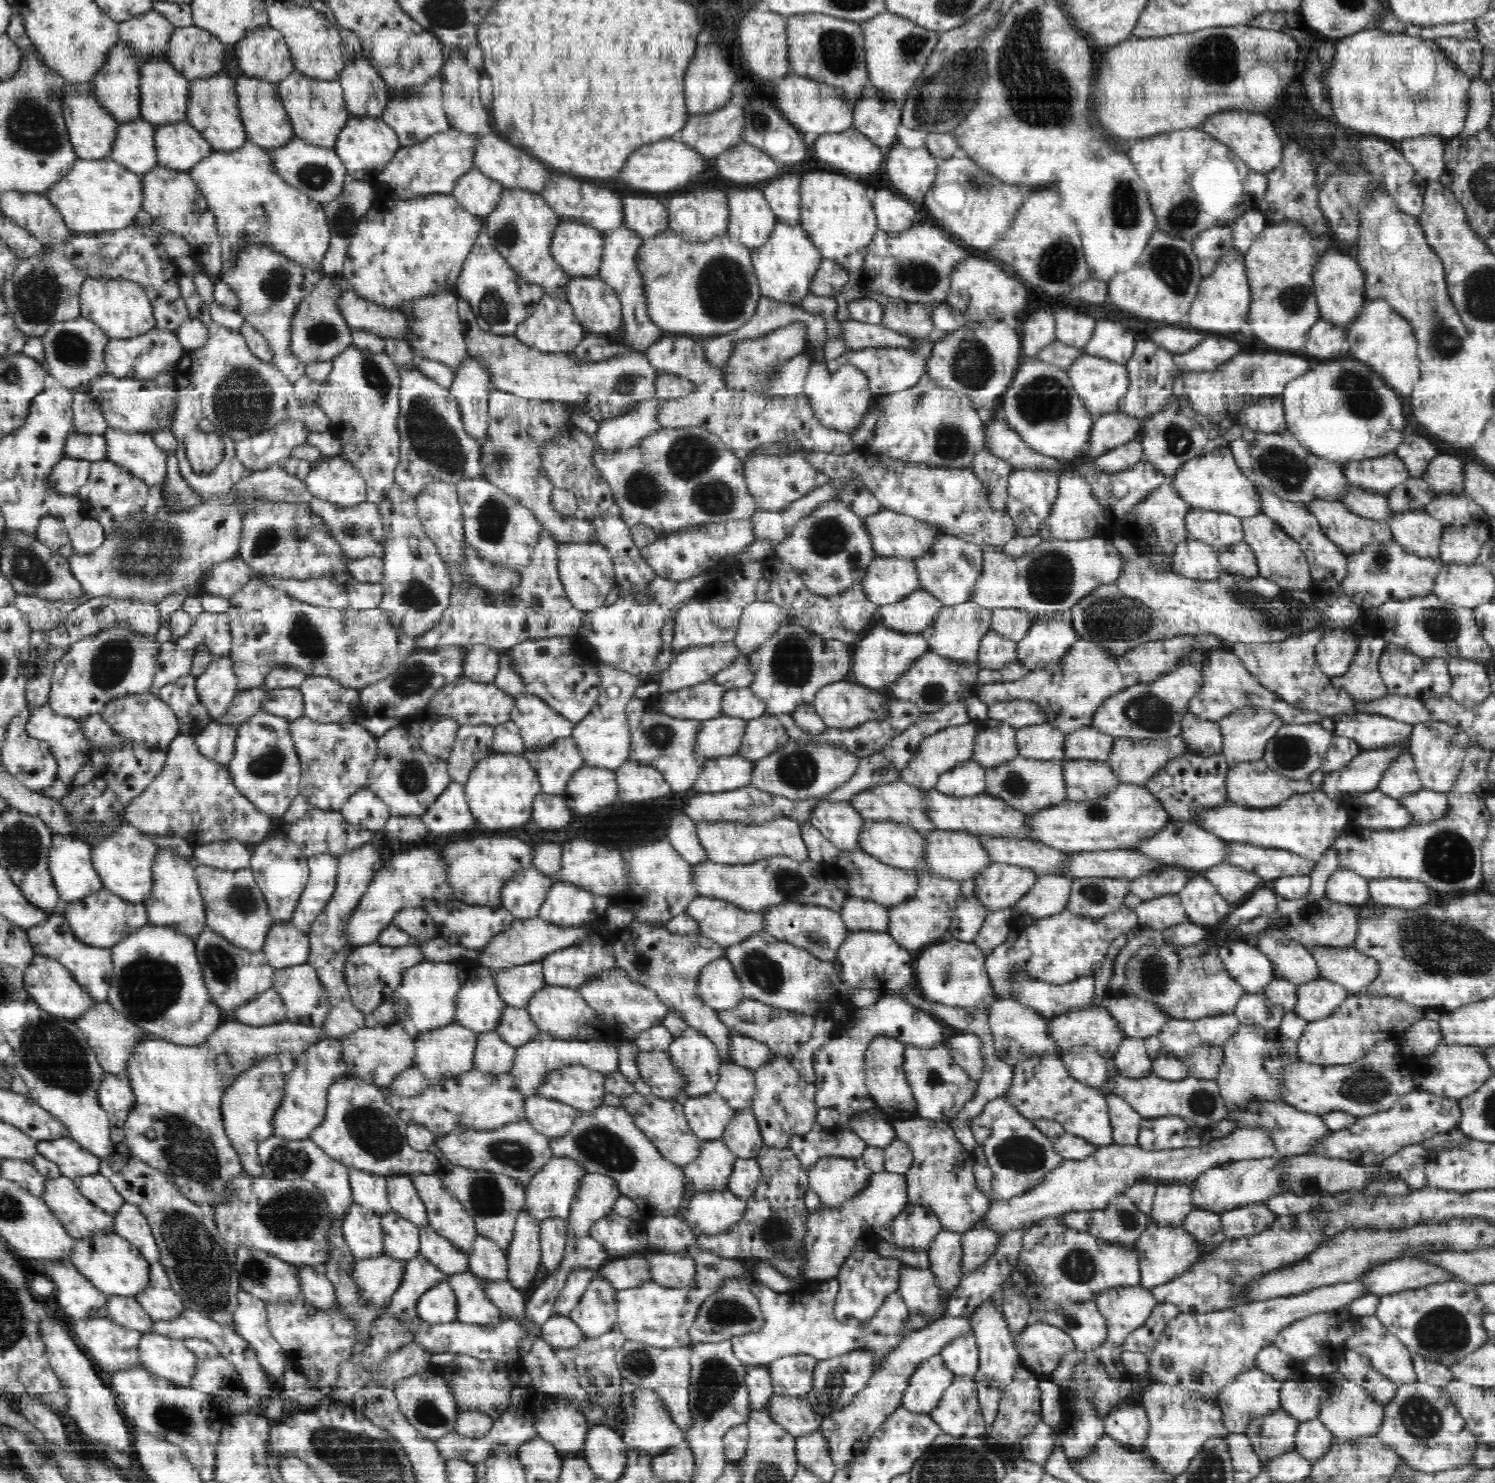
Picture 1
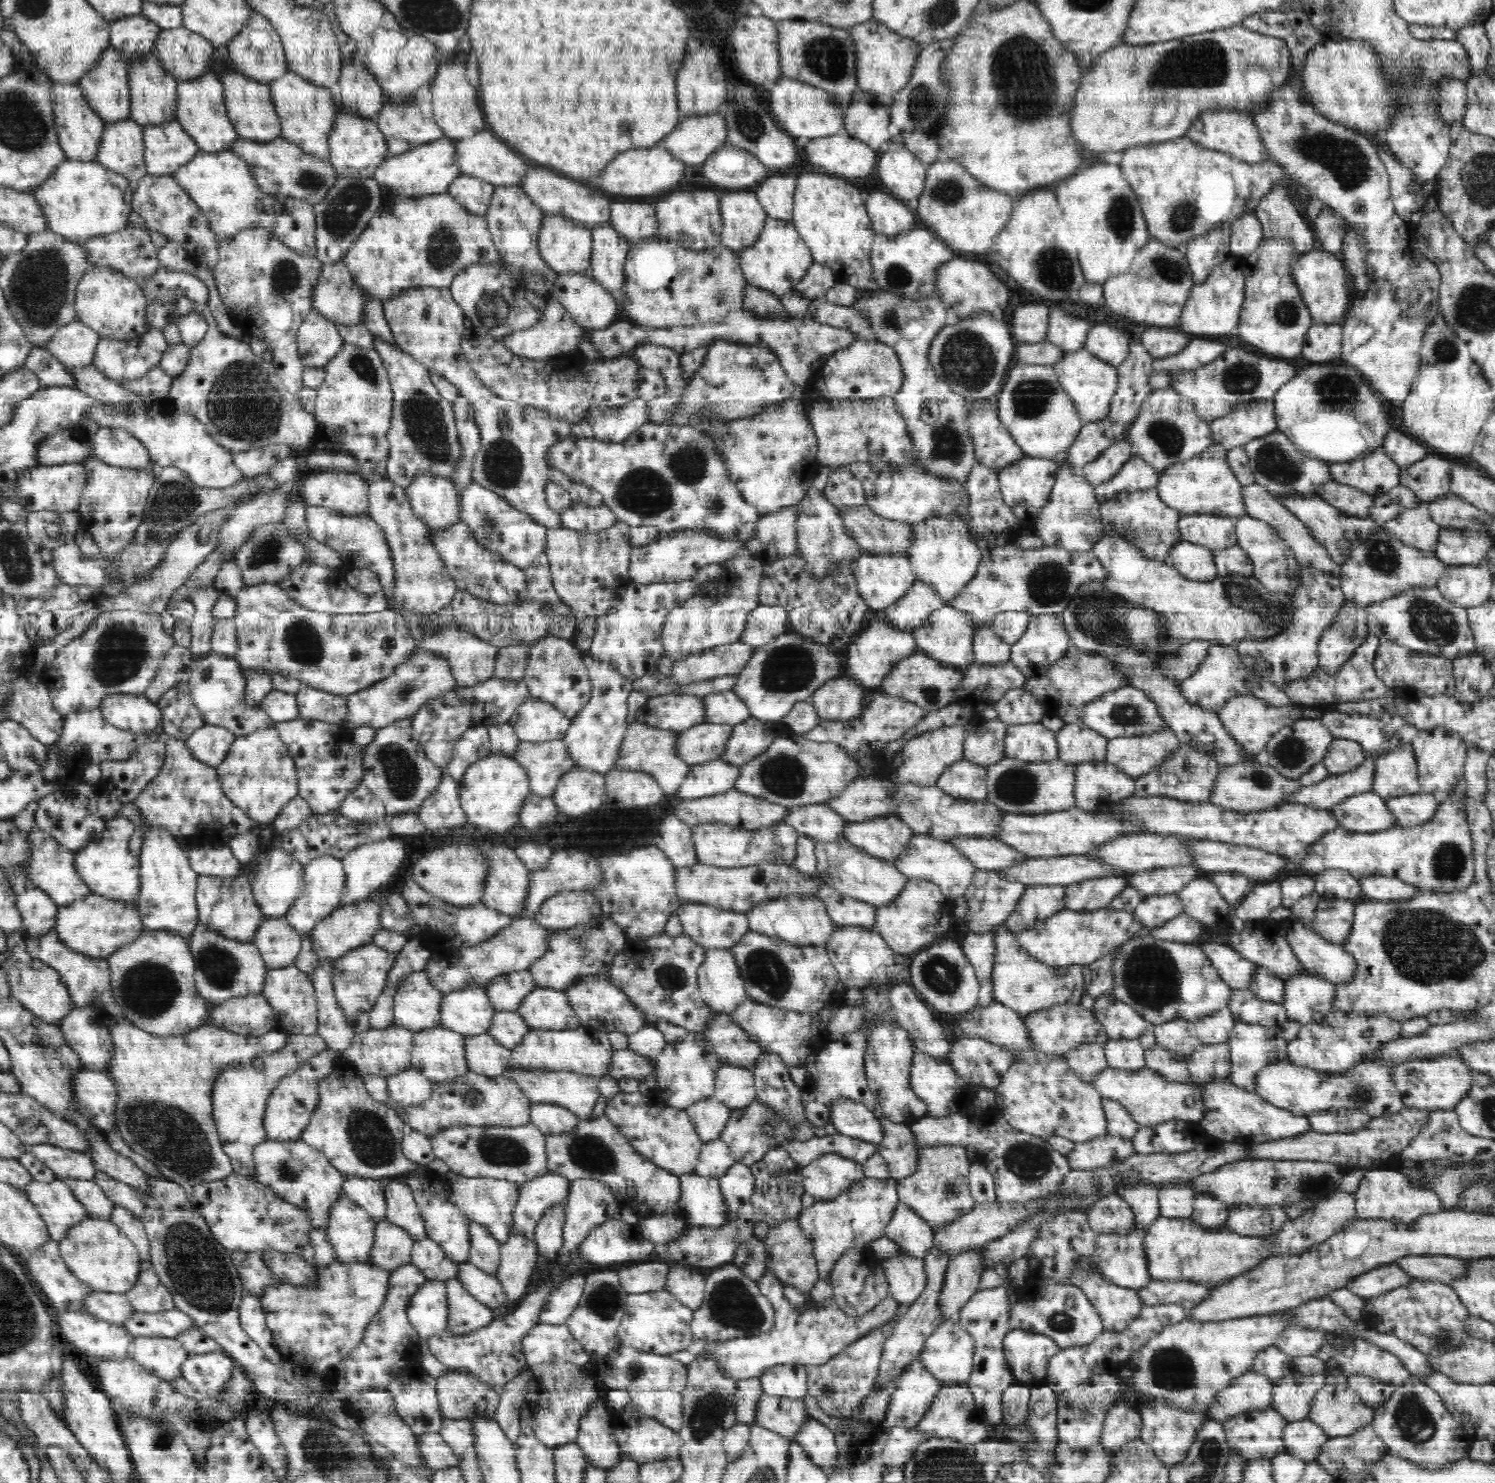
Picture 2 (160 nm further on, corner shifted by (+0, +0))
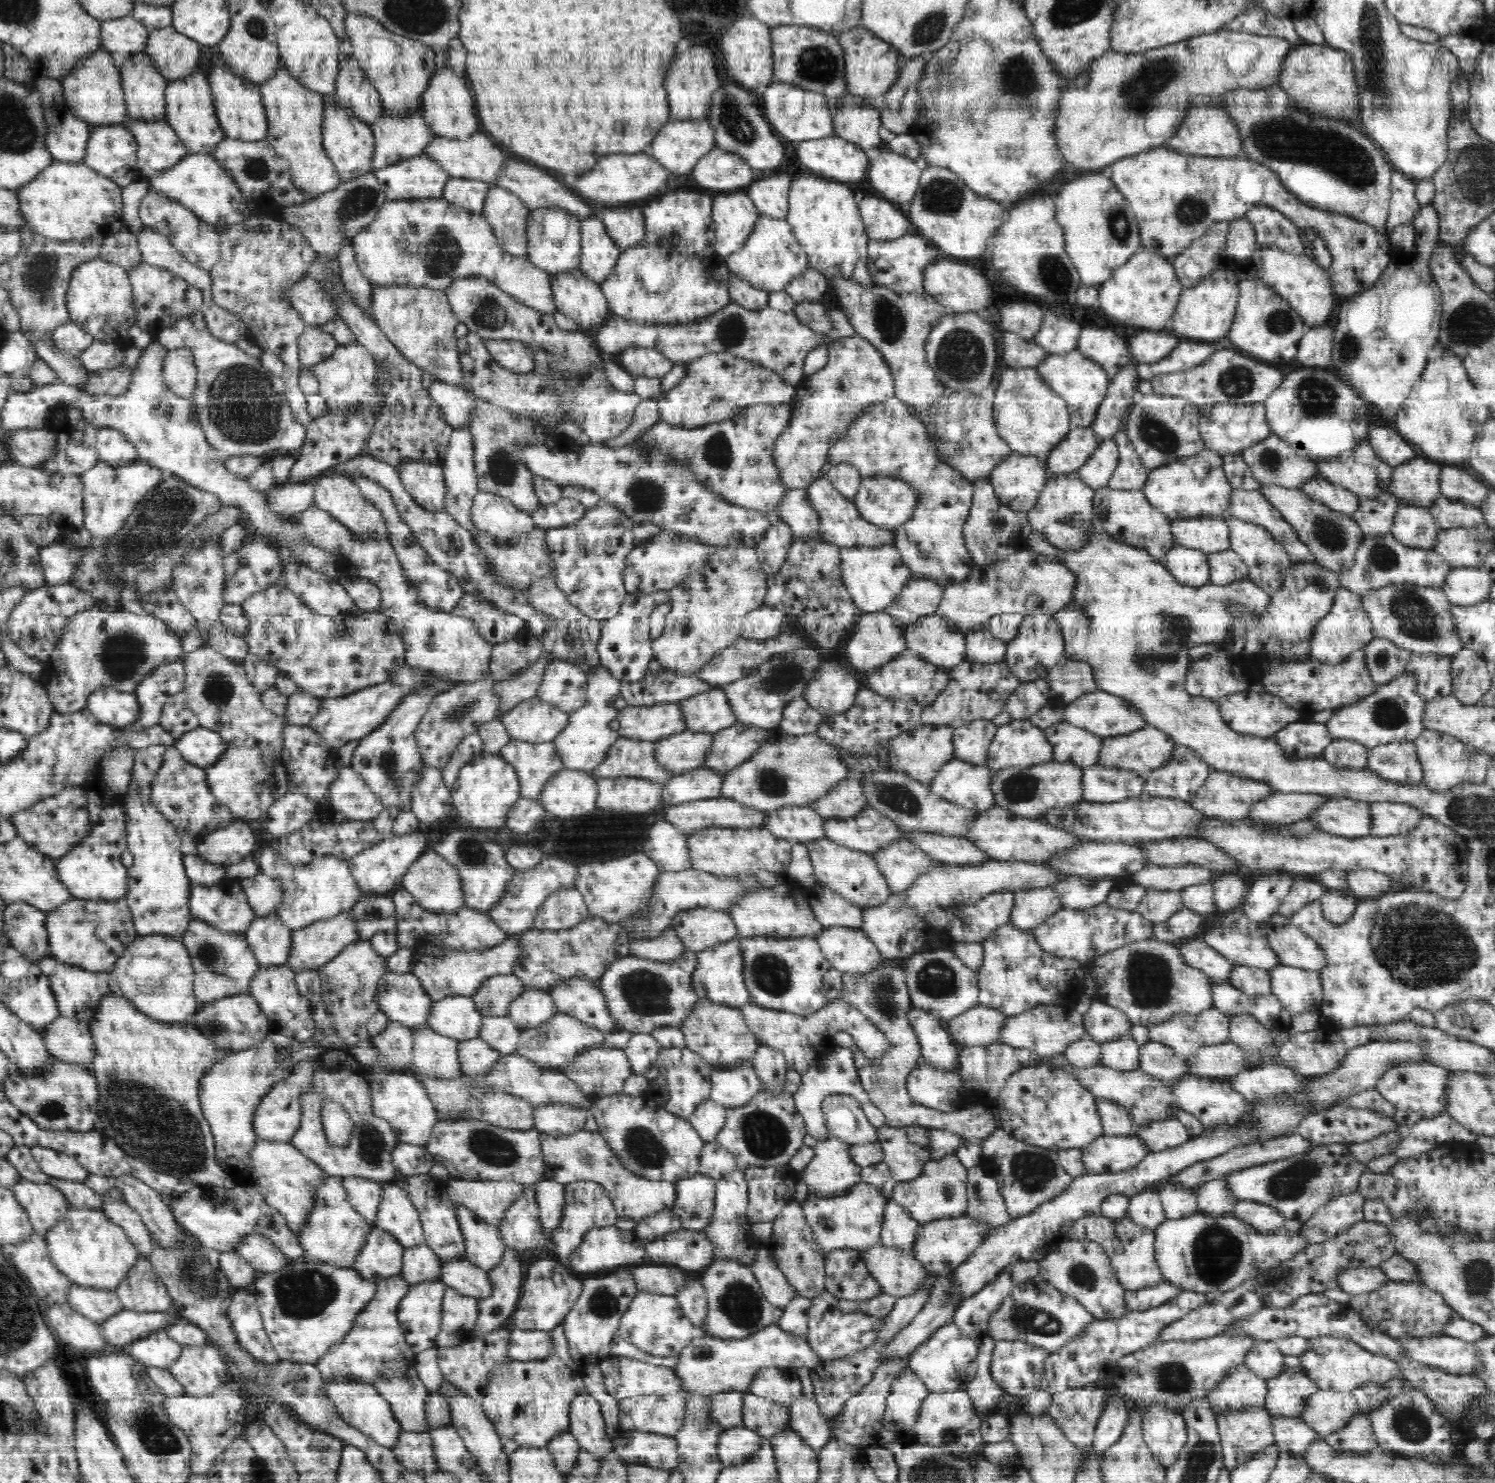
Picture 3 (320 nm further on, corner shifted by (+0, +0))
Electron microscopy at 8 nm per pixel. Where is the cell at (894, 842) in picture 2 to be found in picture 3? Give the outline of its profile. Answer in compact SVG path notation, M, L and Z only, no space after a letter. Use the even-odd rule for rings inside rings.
M869 807L850 818L827 819L824 833L835 844L871 854L902 839L902 830L893 820Z

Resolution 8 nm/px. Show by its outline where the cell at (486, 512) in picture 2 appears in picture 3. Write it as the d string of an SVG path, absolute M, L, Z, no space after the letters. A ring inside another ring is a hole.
M478 491L470 508L476 529L487 532L496 542L506 543L538 529L530 514L521 511L507 498Z

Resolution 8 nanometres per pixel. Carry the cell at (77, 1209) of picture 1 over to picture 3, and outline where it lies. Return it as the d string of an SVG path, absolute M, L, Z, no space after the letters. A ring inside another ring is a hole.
M21 1178L11 1189L26 1209L33 1232L42 1237L62 1220L71 1207L64 1194L47 1182L37 1183Z

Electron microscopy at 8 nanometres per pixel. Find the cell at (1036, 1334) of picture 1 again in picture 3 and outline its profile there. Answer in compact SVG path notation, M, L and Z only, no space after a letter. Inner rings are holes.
M998 1340L993 1348L990 1374L1002 1393L1028 1397L1040 1389L1043 1364L1050 1352L1021 1340Z

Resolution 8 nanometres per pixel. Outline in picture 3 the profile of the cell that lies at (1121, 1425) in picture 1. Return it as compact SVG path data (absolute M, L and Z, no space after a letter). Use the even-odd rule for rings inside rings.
M1108 1399L1105 1402L1102 1414L1098 1419L1092 1446L1102 1456L1103 1452L1110 1448L1122 1436L1128 1420L1128 1412L1123 1399Z

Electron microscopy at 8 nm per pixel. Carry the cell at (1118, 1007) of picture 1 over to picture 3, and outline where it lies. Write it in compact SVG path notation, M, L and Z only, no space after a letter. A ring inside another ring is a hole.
M1095 999L1083 1014L1082 1022L1086 1034L1100 1044L1128 1034L1132 1026L1119 1008Z

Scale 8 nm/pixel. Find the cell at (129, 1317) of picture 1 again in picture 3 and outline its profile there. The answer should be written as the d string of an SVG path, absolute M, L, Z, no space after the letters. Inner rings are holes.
M75 1283L68 1288L67 1306L84 1317L100 1324L124 1310L116 1292L106 1289L82 1287Z

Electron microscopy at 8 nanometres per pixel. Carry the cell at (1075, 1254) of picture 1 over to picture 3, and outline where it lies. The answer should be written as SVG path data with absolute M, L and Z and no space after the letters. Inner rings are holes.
M1102 1214L1086 1216L1071 1224L1067 1236L1069 1240L1086 1240L1100 1245L1109 1257L1117 1280L1126 1291L1154 1287L1165 1282L1156 1261L1154 1231L1136 1224L1128 1216L1121 1219L1110 1219Z

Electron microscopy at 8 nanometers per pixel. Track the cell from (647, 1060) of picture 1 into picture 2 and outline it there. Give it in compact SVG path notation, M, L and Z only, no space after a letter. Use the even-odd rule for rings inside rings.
M632 1050L614 1051L612 1062L610 1064L610 1072L602 1076L608 1075L616 1081L622 1078L642 1080L655 1075L654 1061Z

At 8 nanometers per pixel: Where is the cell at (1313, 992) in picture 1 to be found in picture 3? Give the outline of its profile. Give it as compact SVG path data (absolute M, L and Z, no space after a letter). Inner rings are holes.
M1280 964L1271 968L1269 973L1271 994L1290 1014L1320 1011L1323 994L1319 971Z

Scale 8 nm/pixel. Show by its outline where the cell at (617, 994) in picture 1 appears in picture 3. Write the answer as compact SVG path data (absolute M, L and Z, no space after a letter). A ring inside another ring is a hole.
M561 980L548 991L558 1012L574 1016L605 1033L618 1030L613 1016L608 1012L605 996L597 980Z

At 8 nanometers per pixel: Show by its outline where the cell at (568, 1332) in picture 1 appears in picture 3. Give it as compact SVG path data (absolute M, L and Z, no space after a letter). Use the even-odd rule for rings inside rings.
M512 1329L507 1349L512 1361L541 1359L551 1353L551 1336L549 1331L544 1330Z

